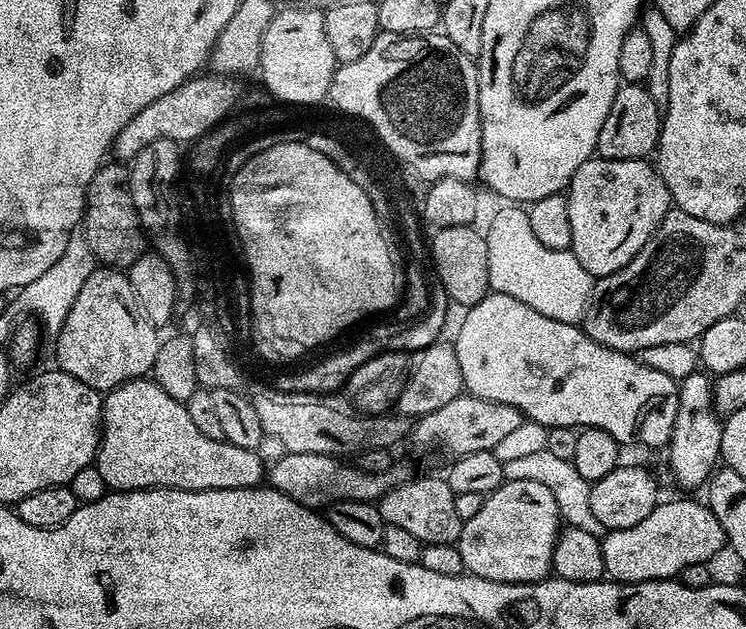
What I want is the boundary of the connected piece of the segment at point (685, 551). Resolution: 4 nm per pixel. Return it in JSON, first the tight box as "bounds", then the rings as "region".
{"bounds":[600,500,726,584],"region":[[[668,500],[665,502],[657,503],[654,510],[650,510],[650,514],[646,514],[646,518],[642,518],[642,522],[638,522],[638,526],[626,526],[625,528],[611,529],[601,539],[600,545],[602,546],[602,562],[604,563],[604,571],[607,579],[618,584],[637,584],[638,582],[646,582],[647,580],[671,580],[679,577],[682,570],[686,570],[686,566],[694,566],[695,564],[708,564],[711,561],[711,556],[716,556],[720,552],[720,547],[725,547],[726,541],[724,539],[724,527],[718,522],[716,515],[708,509],[707,503],[696,500]]]}

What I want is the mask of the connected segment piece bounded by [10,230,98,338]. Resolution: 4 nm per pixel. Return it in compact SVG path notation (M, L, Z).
M78 230L66 242L66 250L62 250L58 262L46 270L46 274L41 274L34 278L25 288L19 289L15 293L10 304L10 312L14 317L20 316L23 312L29 312L32 316L37 316L39 327L43 329L49 337L54 338L62 330L62 322L66 322L66 314L70 314L70 306L74 306L74 298L78 298L78 290L82 290L86 278L98 267L96 255L90 250L90 242L86 242L83 231Z

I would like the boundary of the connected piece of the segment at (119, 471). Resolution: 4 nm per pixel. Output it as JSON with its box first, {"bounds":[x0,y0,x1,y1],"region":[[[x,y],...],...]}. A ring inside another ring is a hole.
{"bounds":[94,378,266,492],"region":[[[151,378],[120,384],[102,400],[100,449],[94,466],[114,492],[143,488],[242,490],[258,488],[266,480],[266,460],[254,448],[234,446],[228,440],[206,438],[188,413],[187,403],[170,398]]]}

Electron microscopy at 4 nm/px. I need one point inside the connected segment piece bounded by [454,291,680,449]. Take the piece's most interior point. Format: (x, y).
(552, 371)

